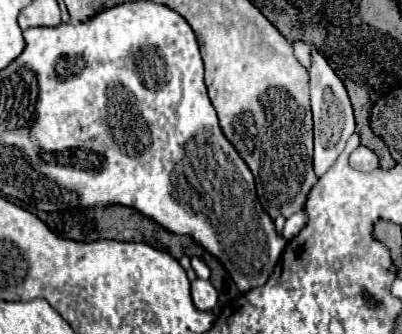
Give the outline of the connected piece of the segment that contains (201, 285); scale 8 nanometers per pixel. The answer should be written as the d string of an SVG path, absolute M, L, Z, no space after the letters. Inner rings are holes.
M197 278L197 280L191 282L191 298L193 298L193 304L195 304L197 310L205 310L207 312L207 310L215 308L219 294L213 288L211 282Z

